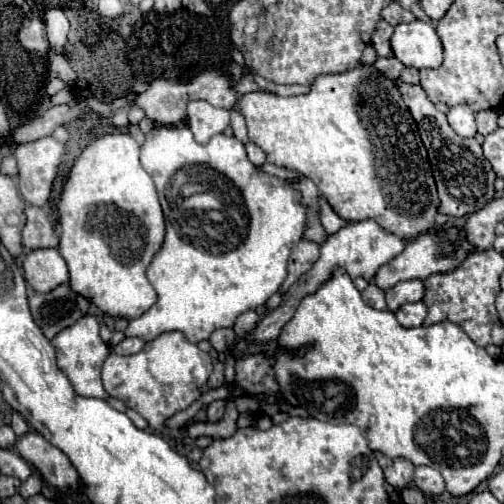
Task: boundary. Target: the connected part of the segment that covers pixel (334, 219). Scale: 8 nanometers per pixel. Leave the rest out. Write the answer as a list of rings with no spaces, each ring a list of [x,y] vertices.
[[[321,197],[321,223],[323,223],[323,227],[325,227],[325,231],[329,233],[329,235],[333,235],[335,231],[339,231],[343,225],[347,225],[347,221],[343,221],[333,209],[331,209],[331,205],[325,201],[325,197]]]

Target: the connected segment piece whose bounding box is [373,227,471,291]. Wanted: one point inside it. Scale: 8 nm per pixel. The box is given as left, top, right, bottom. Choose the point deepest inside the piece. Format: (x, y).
(437, 251)

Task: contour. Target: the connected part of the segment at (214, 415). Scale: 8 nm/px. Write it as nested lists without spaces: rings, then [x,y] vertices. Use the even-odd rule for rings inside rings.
[[[213,401],[209,407],[207,407],[207,417],[211,423],[219,421],[223,417],[223,411],[225,411],[225,401]]]

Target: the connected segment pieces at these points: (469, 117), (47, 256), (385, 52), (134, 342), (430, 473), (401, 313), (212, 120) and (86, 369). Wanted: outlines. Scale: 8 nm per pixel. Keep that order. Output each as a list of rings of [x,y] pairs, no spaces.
[[[455,105],[447,113],[449,125],[455,129],[457,135],[461,137],[475,137],[477,125],[475,125],[475,115],[467,105]]]
[[[35,249],[23,259],[25,281],[37,293],[49,293],[57,285],[69,281],[67,263],[57,249]]]
[[[379,21],[377,23],[377,29],[373,33],[373,39],[371,39],[371,45],[375,47],[377,55],[381,57],[389,57],[393,51],[391,51],[391,45],[389,45],[389,39],[393,35],[393,25],[389,25],[387,21]]]
[[[125,337],[117,347],[113,347],[113,353],[117,355],[133,355],[139,353],[145,347],[145,341],[139,337]]]
[[[415,467],[415,485],[429,495],[441,495],[445,491],[443,475],[433,467]]]
[[[423,301],[405,303],[405,305],[401,305],[401,309],[397,309],[395,317],[401,327],[419,327],[423,323],[423,319],[427,317],[427,305]]]
[[[191,101],[187,105],[187,125],[197,143],[207,143],[213,135],[229,127],[229,111],[213,107],[207,101]]]
[[[85,315],[85,317],[81,317],[81,321],[63,329],[53,339],[53,347],[55,347],[55,353],[57,353],[57,367],[69,377],[73,389],[81,397],[99,397],[99,399],[109,397],[107,391],[103,389],[103,383],[101,383],[101,365],[109,355],[109,347],[107,347],[107,343],[101,341],[99,323],[93,315]]]

